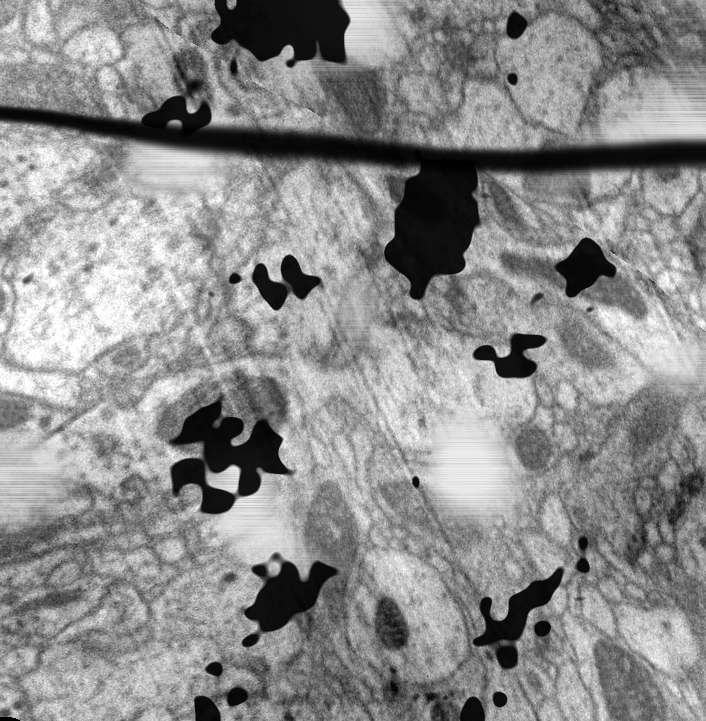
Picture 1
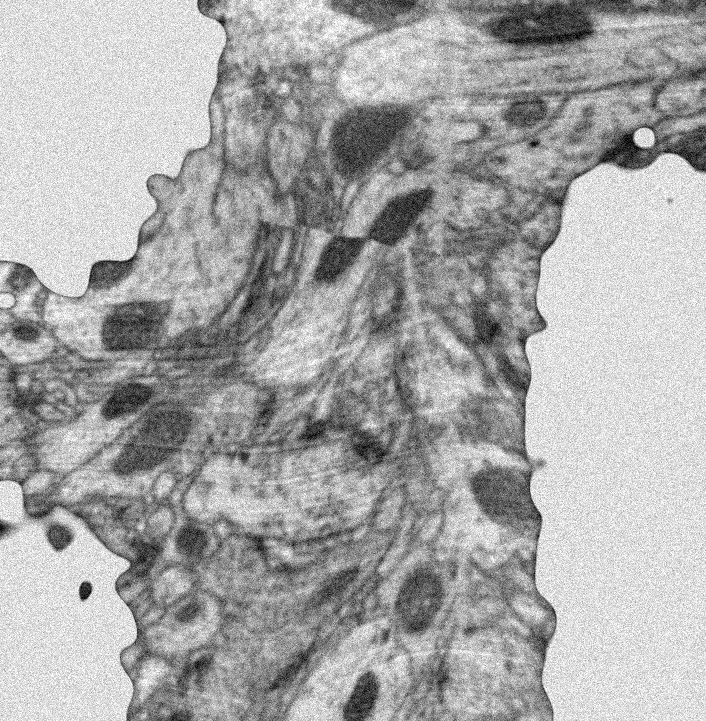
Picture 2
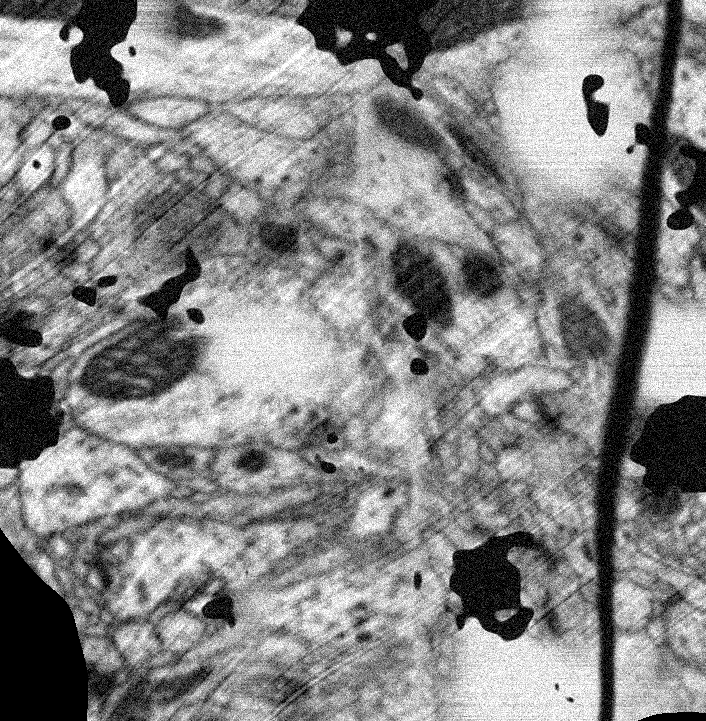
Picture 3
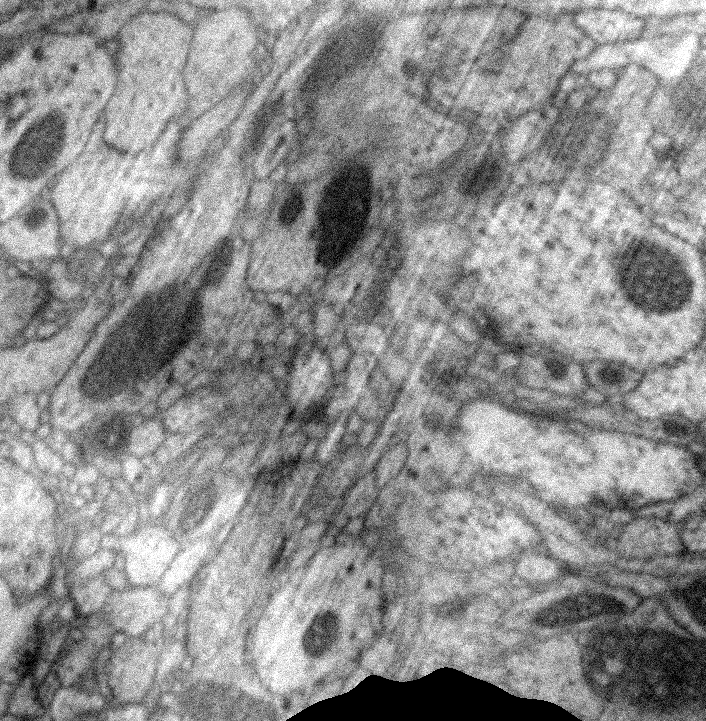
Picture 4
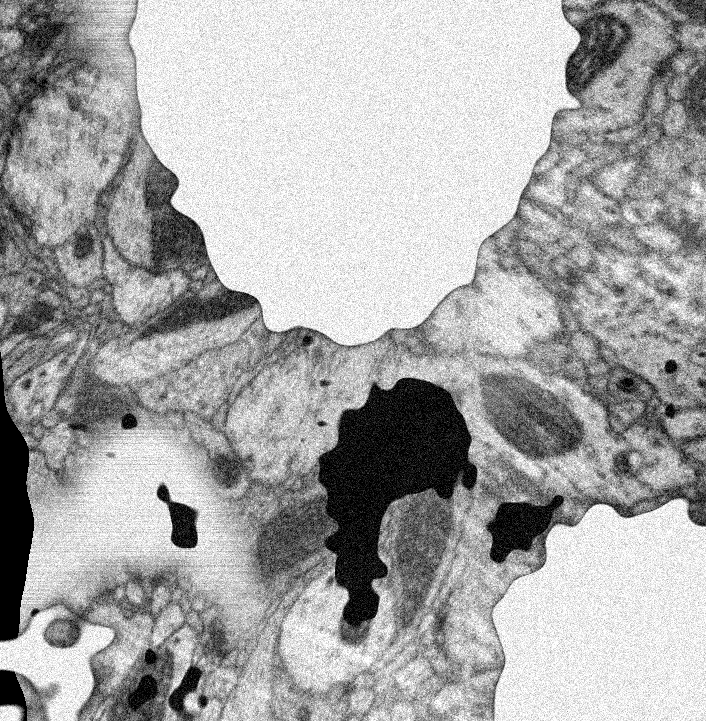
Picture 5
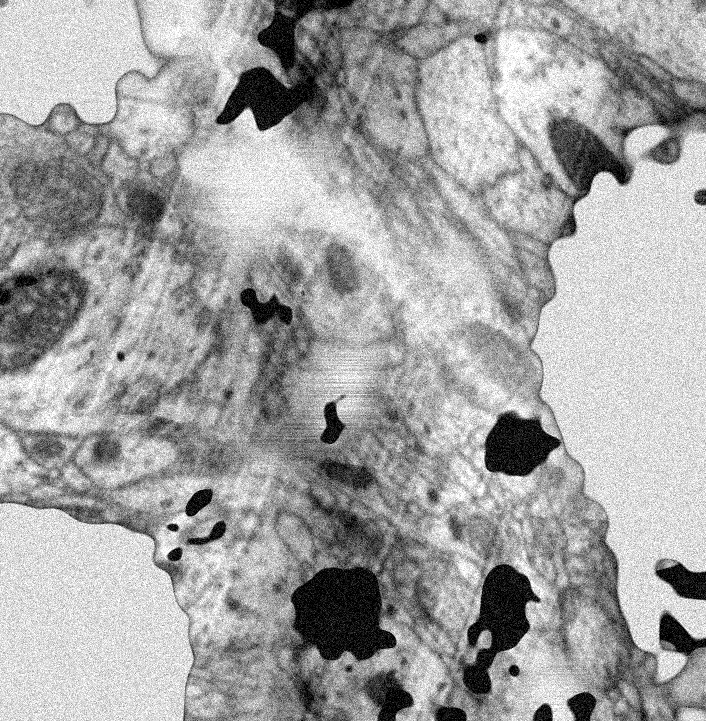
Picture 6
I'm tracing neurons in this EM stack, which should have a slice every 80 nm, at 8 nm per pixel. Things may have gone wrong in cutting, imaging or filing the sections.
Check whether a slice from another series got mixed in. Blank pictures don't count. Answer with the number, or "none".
none

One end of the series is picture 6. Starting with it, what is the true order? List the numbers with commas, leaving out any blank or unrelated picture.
6, 3, 4, 2, 1, 5

